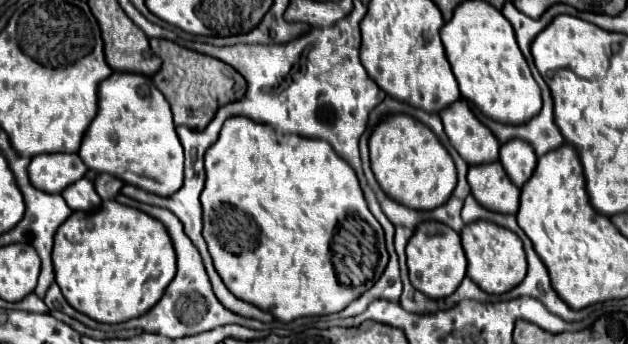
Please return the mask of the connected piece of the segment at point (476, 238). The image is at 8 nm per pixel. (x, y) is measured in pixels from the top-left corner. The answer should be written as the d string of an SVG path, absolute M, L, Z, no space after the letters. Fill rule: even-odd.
M477 221L465 225L465 229L461 231L461 245L467 257L467 277L473 279L485 293L501 295L517 287L527 275L527 259L523 243L509 229L503 229L489 221Z

